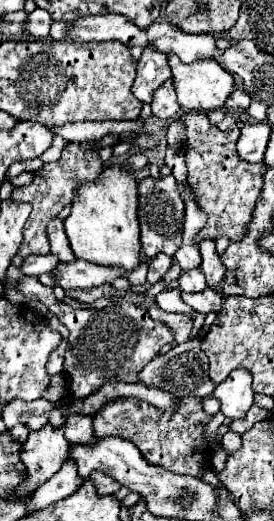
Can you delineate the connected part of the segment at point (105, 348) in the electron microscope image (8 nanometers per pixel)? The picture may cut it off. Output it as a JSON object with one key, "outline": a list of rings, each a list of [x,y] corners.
{"outline":[[[25,276],[19,280],[17,290],[25,298],[41,300],[51,314],[55,314],[69,328],[69,346],[65,352],[63,372],[69,378],[69,396],[73,400],[83,400],[97,392],[107,382],[139,382],[137,374],[145,364],[159,354],[165,344],[173,342],[173,332],[169,326],[153,322],[147,310],[133,302],[117,302],[107,308],[71,308],[65,314],[65,304],[59,302],[51,286],[43,286],[37,278]]]}

